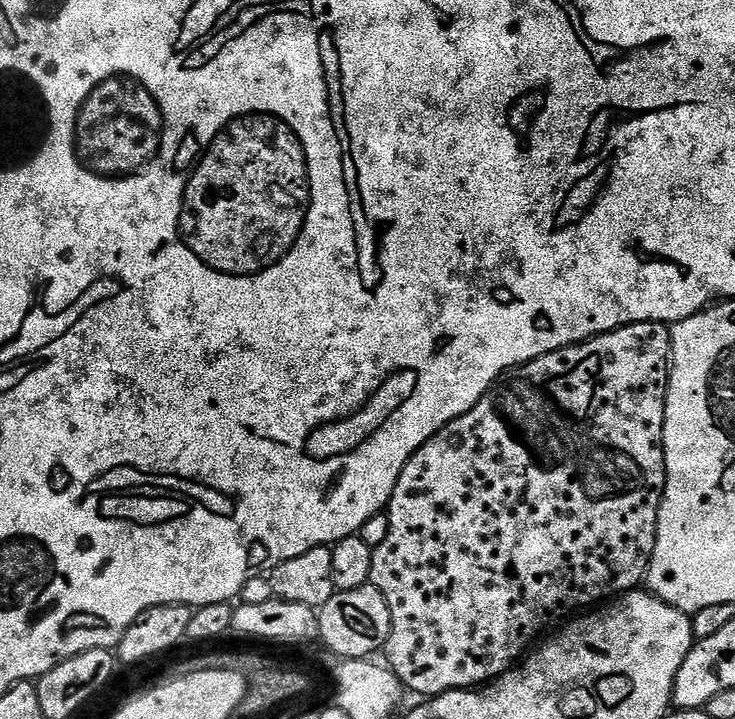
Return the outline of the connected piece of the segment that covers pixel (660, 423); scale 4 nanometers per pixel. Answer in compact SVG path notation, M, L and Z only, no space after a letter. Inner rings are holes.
M654 322L628 324L626 327L619 328L613 332L607 332L601 336L593 336L591 340L586 340L582 344L572 344L568 348L559 348L557 352L539 356L538 359L531 360L527 366L521 366L507 373L499 383L488 389L488 393L484 395L471 410L466 414L462 414L458 419L449 422L438 434L434 434L434 438L430 438L430 442L423 444L423 446L412 455L410 462L406 462L406 466L394 486L394 494L388 499L386 511L388 513L388 521L390 522L390 534L386 534L386 542L382 542L382 546L372 549L370 584L371 587L379 590L382 598L386 598L386 606L390 606L392 629L388 635L388 641L382 649L383 655L388 655L388 660L386 659L387 667L391 668L392 673L397 676L400 683L404 685L409 693L417 692L420 698L435 698L447 692L479 689L481 686L495 681L497 676L504 675L509 668L513 667L513 665L541 639L540 632L545 631L544 633L547 633L549 631L547 628L550 627L551 624L557 623L556 625L559 625L565 618L571 617L581 610L588 610L593 606L603 605L613 598L623 596L626 592L639 589L641 585L645 583L648 575L648 567L650 566L652 555L656 549L656 527L658 526L658 514L660 513L660 498L664 494L664 483L666 482L664 415L666 414L668 374L671 359L672 334L669 325L655 324Z

